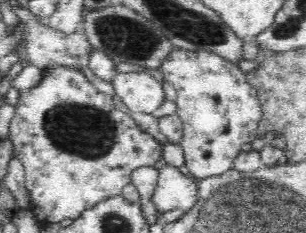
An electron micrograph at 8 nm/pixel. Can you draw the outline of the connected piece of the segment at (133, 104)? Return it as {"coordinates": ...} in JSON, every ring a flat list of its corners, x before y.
{"coordinates":[[111,72,109,82,114,87,114,93,130,111,151,113,165,99,161,83,146,72]]}

